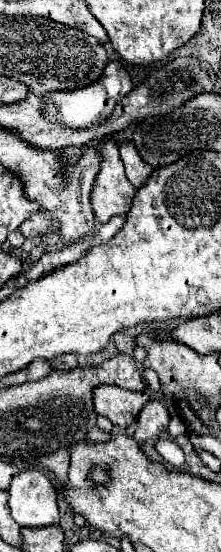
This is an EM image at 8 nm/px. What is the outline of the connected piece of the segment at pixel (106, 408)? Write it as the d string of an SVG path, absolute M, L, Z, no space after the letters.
M97 386L93 388L93 406L99 416L105 416L113 426L127 428L131 426L145 402L149 400L147 392L127 392L117 386Z

